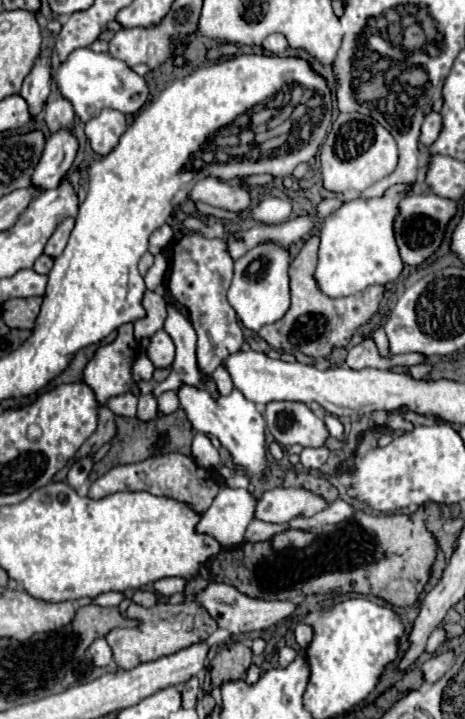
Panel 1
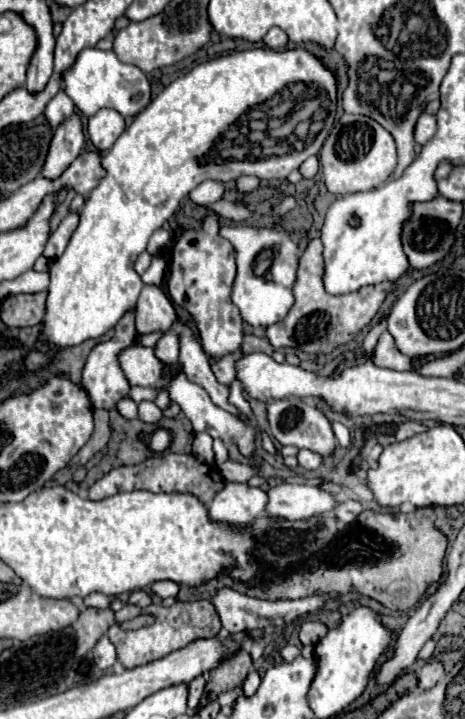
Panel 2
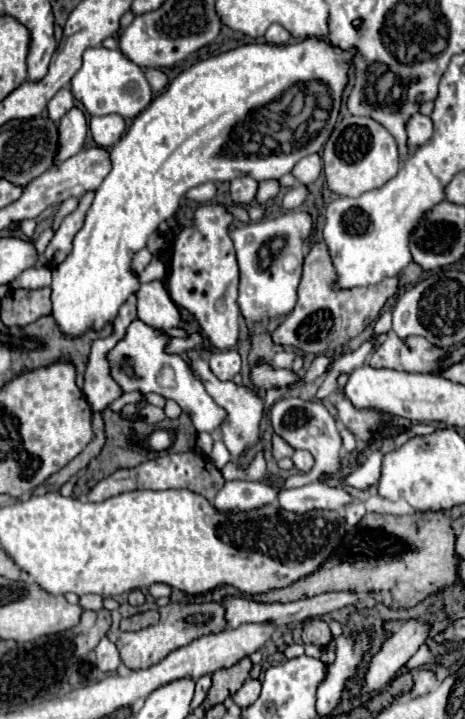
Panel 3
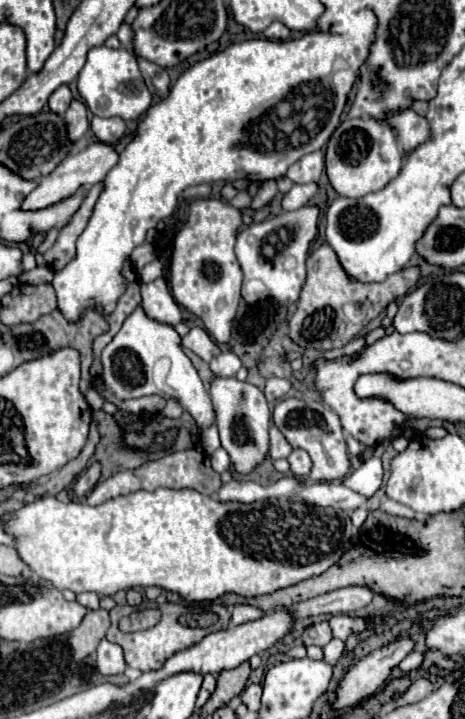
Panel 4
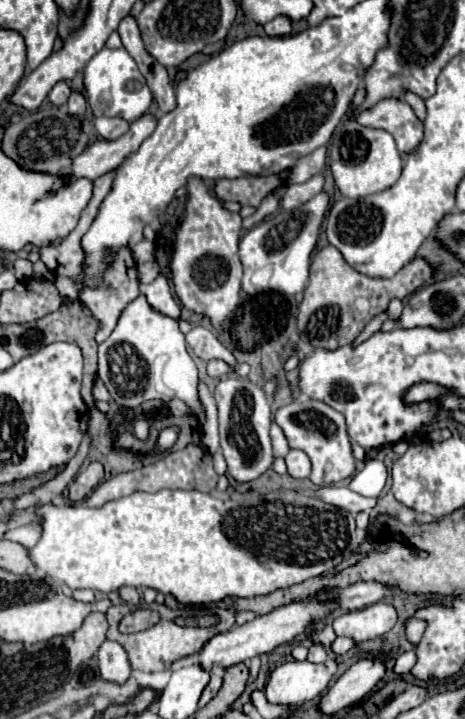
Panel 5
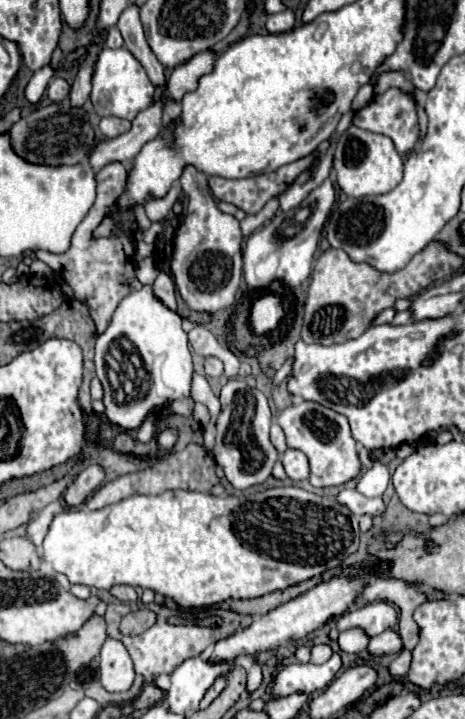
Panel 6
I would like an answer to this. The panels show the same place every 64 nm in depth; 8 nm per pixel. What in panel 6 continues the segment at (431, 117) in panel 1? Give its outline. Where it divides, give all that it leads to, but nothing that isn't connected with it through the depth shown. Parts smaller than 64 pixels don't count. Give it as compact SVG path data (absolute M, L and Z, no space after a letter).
M388 88L384 94L378 94L372 98L370 104L366 104L362 110L358 110L354 114L352 120L354 126L368 130L368 132L376 132L376 134L384 134L388 136L398 154L406 156L418 142L418 114L416 114L416 96L414 94L406 94L400 88Z

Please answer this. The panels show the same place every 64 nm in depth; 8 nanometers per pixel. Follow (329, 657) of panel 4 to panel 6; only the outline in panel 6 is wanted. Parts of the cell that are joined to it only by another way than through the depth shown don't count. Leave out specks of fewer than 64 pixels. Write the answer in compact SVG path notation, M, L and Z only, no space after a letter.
M350 628L340 634L338 644L340 644L340 650L350 652L350 654L358 654L364 650L364 640L368 640L368 634L362 628Z

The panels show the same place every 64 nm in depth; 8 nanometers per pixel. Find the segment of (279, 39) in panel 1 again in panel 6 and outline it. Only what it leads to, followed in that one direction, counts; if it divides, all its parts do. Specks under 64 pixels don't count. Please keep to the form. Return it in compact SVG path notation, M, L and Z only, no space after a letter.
M288 8L288 10L284 10L284 12L272 14L272 16L268 18L268 22L266 22L266 28L268 28L268 32L272 32L272 34L280 34L280 32L292 30L294 24L296 24L296 14L294 14L294 10Z

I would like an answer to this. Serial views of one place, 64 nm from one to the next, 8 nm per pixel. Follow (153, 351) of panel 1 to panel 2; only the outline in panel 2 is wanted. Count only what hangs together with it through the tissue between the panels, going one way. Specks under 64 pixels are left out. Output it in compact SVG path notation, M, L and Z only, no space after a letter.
M166 332L156 344L156 356L164 362L176 362L180 356L180 340L174 332Z

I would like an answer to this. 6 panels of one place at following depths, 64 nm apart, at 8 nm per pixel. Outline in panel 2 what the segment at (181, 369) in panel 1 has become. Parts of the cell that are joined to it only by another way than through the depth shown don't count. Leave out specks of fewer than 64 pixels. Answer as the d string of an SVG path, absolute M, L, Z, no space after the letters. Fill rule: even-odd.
M174 322L172 330L180 336L180 364L182 364L182 370L184 374L188 376L188 380L200 384L208 396L212 398L212 402L236 416L240 416L242 420L246 418L244 414L240 414L240 410L236 406L232 406L228 402L228 396L230 396L230 388L224 388L224 384L220 384L214 376L214 372L210 370L210 364L208 364L208 356L204 356L204 350L200 348L200 342L194 340L192 332L188 326L180 324L180 322ZM134 386L131 387L128 397L140 404L142 400L154 400L156 394L158 394L158 392L156 392L154 388L140 388L140 386Z

